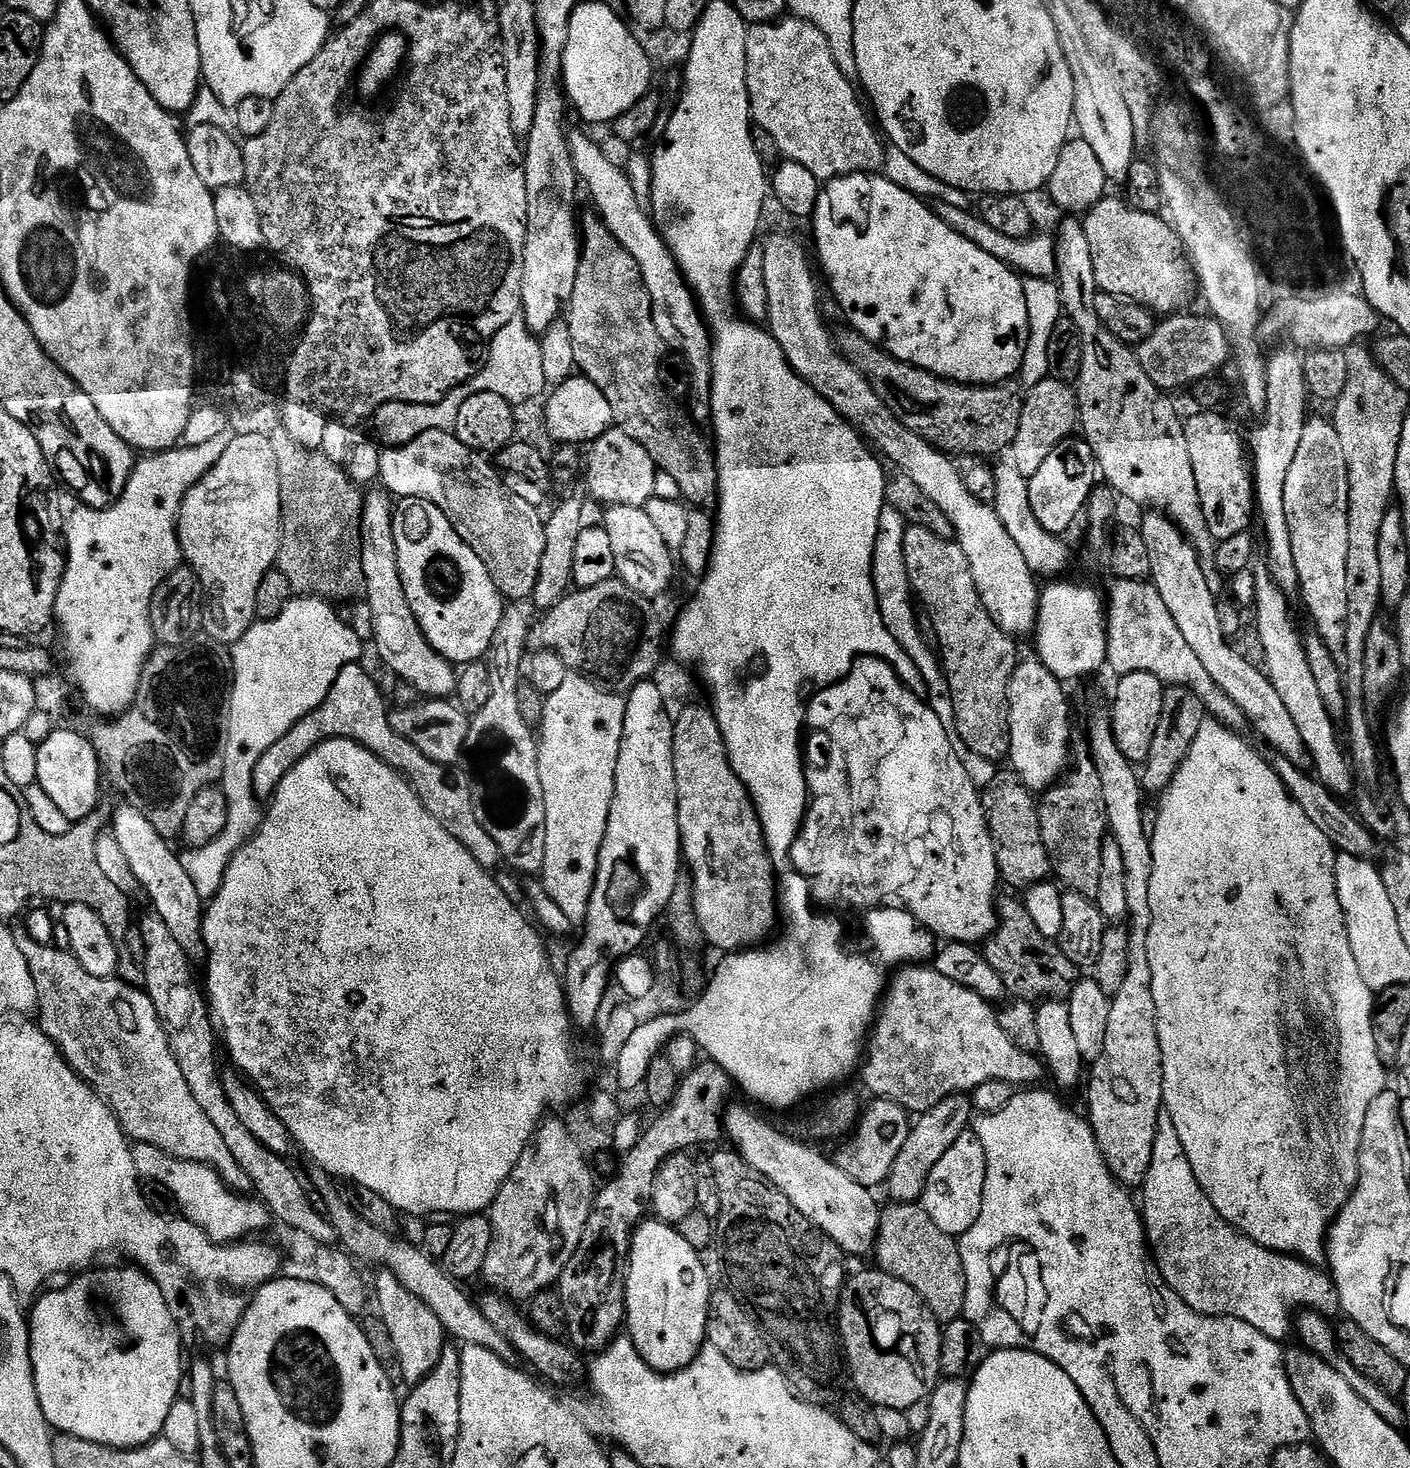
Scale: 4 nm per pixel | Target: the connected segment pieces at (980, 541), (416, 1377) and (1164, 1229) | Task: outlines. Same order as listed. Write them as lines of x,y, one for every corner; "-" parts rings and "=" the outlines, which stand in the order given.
771,233
765,237
762,243
765,250
766,291
769,295
766,327
782,346
790,366
806,383
814,386
814,390
818,390
818,394
822,394
822,398
826,398
826,402
834,406
834,410
838,410
840,417
863,433
870,441
871,447
885,461
888,459
892,466
895,466
902,474
906,474
906,478
916,483
918,490
922,490
922,494
926,494
926,498
930,498
930,502
934,502
938,510
942,510
942,514
950,518
950,526
954,526
956,531
954,539
960,545
962,554
966,554
966,562
970,562
970,570
974,574
974,586
982,598
982,606
986,614
990,614
990,618
1007,636
1031,637
1036,626
1036,612
1040,609
1041,589
1038,584
1036,588
1038,577
1030,570
1030,566
1026,566
1026,558
1022,558
1022,550
1018,550
1010,534
1006,534
995,507
991,503
975,500
970,490
964,485
961,469
956,469
948,461
951,459
939,448
929,444
918,434
906,430
906,426
902,426
902,422
898,422
898,418
890,414
890,406
886,406
886,402
882,402
882,398
874,394
870,382
866,382
866,378
862,378
862,374
858,374
858,370
854,370
854,366
850,366
850,362
846,362
844,355
836,349
833,333
830,328
828,332
823,318
820,317
820,296
816,293
816,280
812,277
812,268
808,265
808,256
804,253
803,246
796,241
797,237
782,233
=
387,1270
377,1271
376,1288
374,1284
374,1304
378,1309
378,1315
382,1322
389,1327
390,1338
393,1340
394,1350
397,1352
397,1366
401,1370
401,1378
403,1383
408,1386
415,1386
422,1382
422,1378
426,1378
430,1374
430,1370
434,1370
434,1366
438,1364
438,1358
442,1354
442,1350
446,1347
446,1333
442,1322
438,1322
438,1318
434,1318
434,1312
430,1310
430,1306
426,1306
426,1302
422,1302
422,1298
414,1298
414,1294
410,1294
410,1290
406,1290
406,1286
402,1286
402,1282
398,1282
398,1278
394,1278
394,1274
=
1166,1114
1158,1118
1154,1154
1143,1192
1142,1219
1150,1255
1170,1290
1190,1310
1203,1316
1229,1316
1250,1322
1266,1338
1281,1342
1287,1341
1288,1331
1293,1331
1297,1310
1311,1310
1329,1318
1341,1315
1336,1285
1327,1271
1255,1244
1220,1217
1202,1186
1198,1186
1190,1158
1178,1142
1178,1130

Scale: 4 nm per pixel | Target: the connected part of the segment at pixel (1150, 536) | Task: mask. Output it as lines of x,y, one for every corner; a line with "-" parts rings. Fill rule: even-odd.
1152,510
1138,530
1142,534
1142,542
1146,542
1146,551
1150,557
1152,575
1150,583
1156,587
1158,594
1162,594
1162,602
1166,602
1166,610
1170,610
1170,618
1174,618
1182,638
1190,645
1190,650
1202,662
1206,674
1214,678
1214,682
1242,710
1247,727
1253,728
1281,760
1289,760
1295,768
1304,770
1309,767
1310,759
1306,744
1298,734
1290,713
1274,690
1267,675
1259,667
1256,668
1244,656
1239,656
1231,648
1229,639
1224,636
1221,623
1218,622
1218,598
1210,594
1206,586
1202,566
1191,541
1180,532
1180,528
1164,514

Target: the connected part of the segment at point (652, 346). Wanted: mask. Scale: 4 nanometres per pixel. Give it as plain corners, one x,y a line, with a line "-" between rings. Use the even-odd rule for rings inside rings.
596,214
586,217
584,224
582,220
582,255
572,297
566,301
566,316
567,312
576,368
606,394
613,425
630,434
650,454
657,469
678,482
681,497
689,505
700,510
715,505
720,487
713,449
696,433
697,425
672,401
660,381
660,359
666,345
652,321
642,270

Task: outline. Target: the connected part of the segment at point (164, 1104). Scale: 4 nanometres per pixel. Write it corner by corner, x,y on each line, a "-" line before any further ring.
27,934
17,935
16,941
18,942
18,950
22,950
22,954
26,958
26,966
30,966
30,978
34,978
34,986
38,990
38,1017
40,1016
38,1026
56,1043
65,1062
109,1104
112,1108
112,1113
118,1118
120,1129
128,1137
129,1141
135,1142
137,1145
150,1144
152,1147
162,1150
179,1160
209,1164
222,1177
224,1183
229,1188
241,1194
247,1193
250,1185
246,1174
242,1170
242,1166
238,1166
238,1162
234,1162
234,1154
230,1154
226,1142
222,1142
222,1134
218,1134
218,1129
214,1127
214,1122
210,1122
210,1118
206,1118
202,1106
198,1106
198,1102
194,1102
194,1094
190,1094
190,1086
186,1086
186,1078
182,1078
182,1070
178,1070
178,1062
174,1062
174,1054
170,1050
168,1039
160,1025
158,1010
154,1010
154,1002
149,998
148,993
144,991
143,987
136,986
136,988
131,988
130,985
123,984
122,981
118,980
119,978
99,980
98,978
91,977
76,961
70,951
64,948
63,950
56,948
57,946
52,944
40,945

